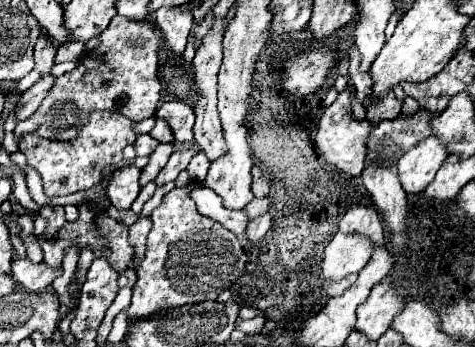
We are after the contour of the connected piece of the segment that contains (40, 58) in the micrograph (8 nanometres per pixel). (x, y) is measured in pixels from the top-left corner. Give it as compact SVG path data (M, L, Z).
M44 34L40 36L40 40L36 42L34 46L34 62L36 62L36 70L46 76L50 72L50 68L54 66L54 56L56 56L56 50L50 50L50 46L46 46L46 42L42 42Z

